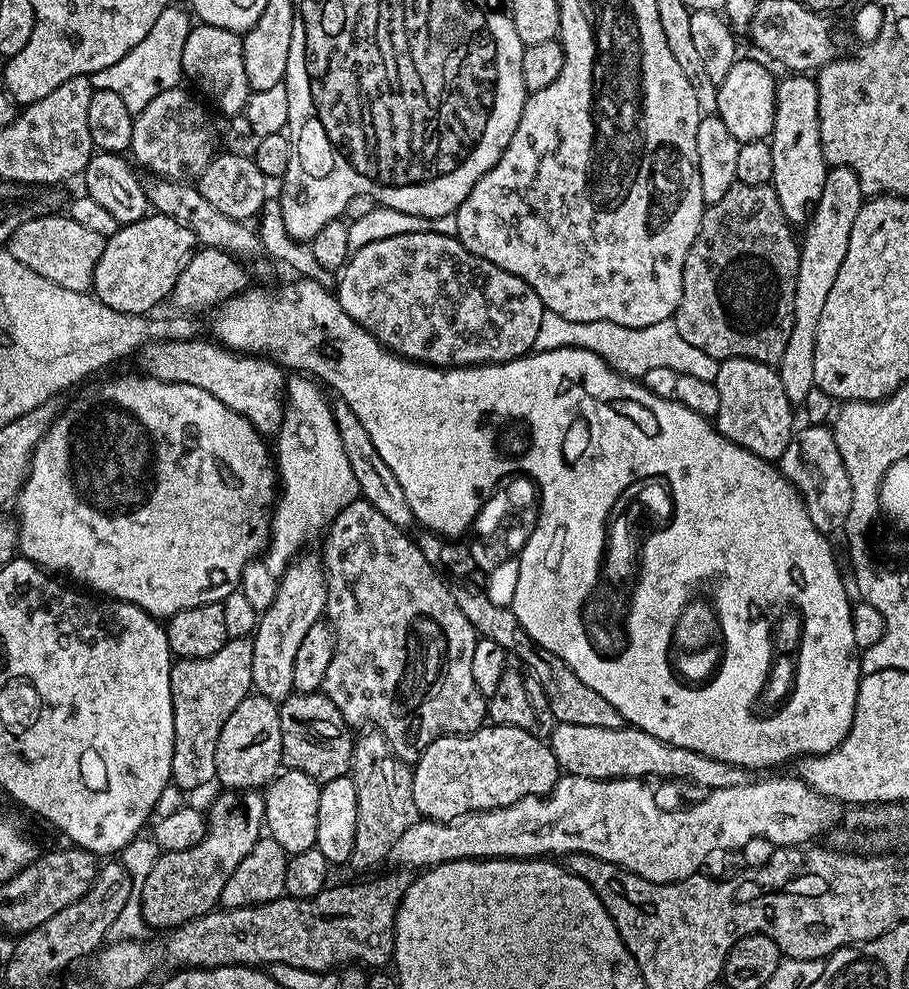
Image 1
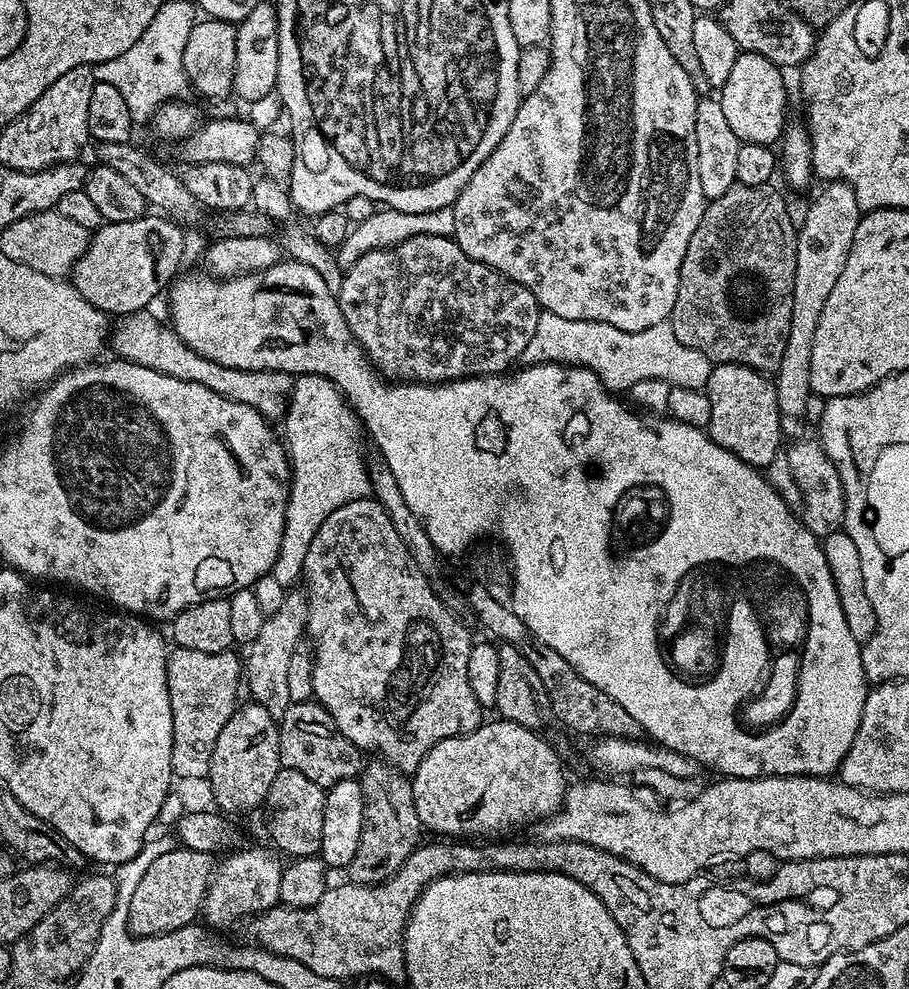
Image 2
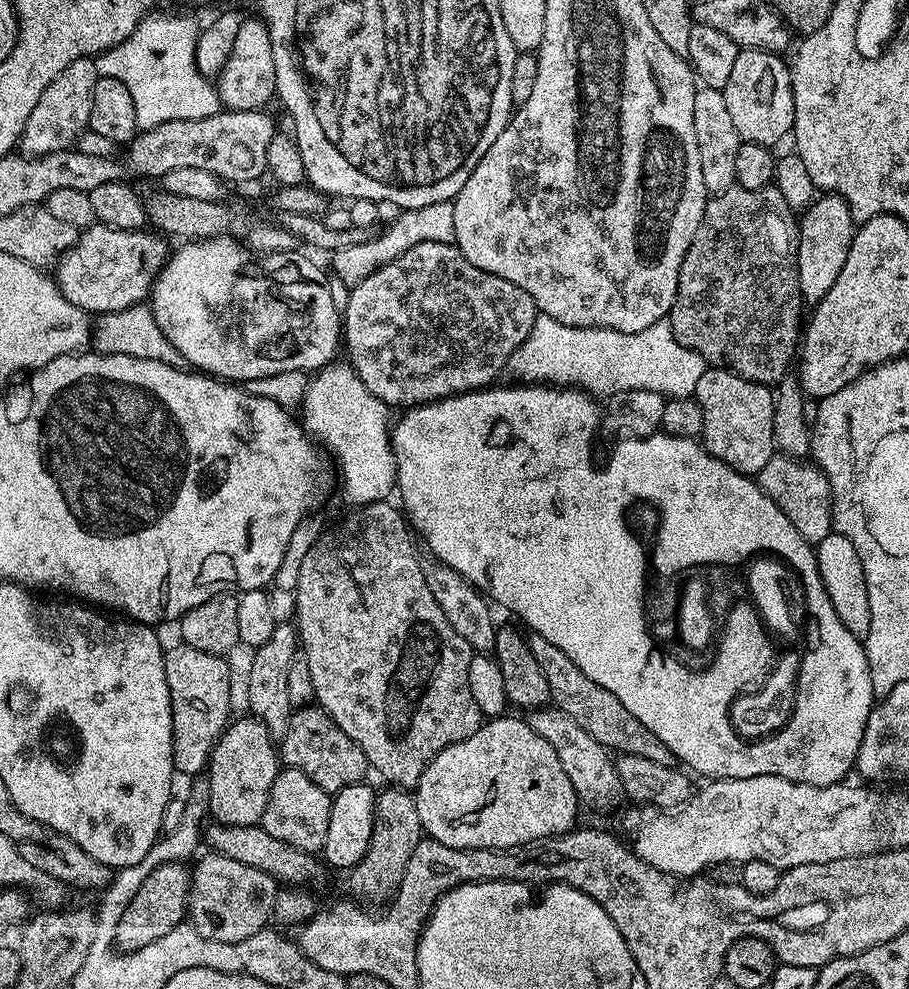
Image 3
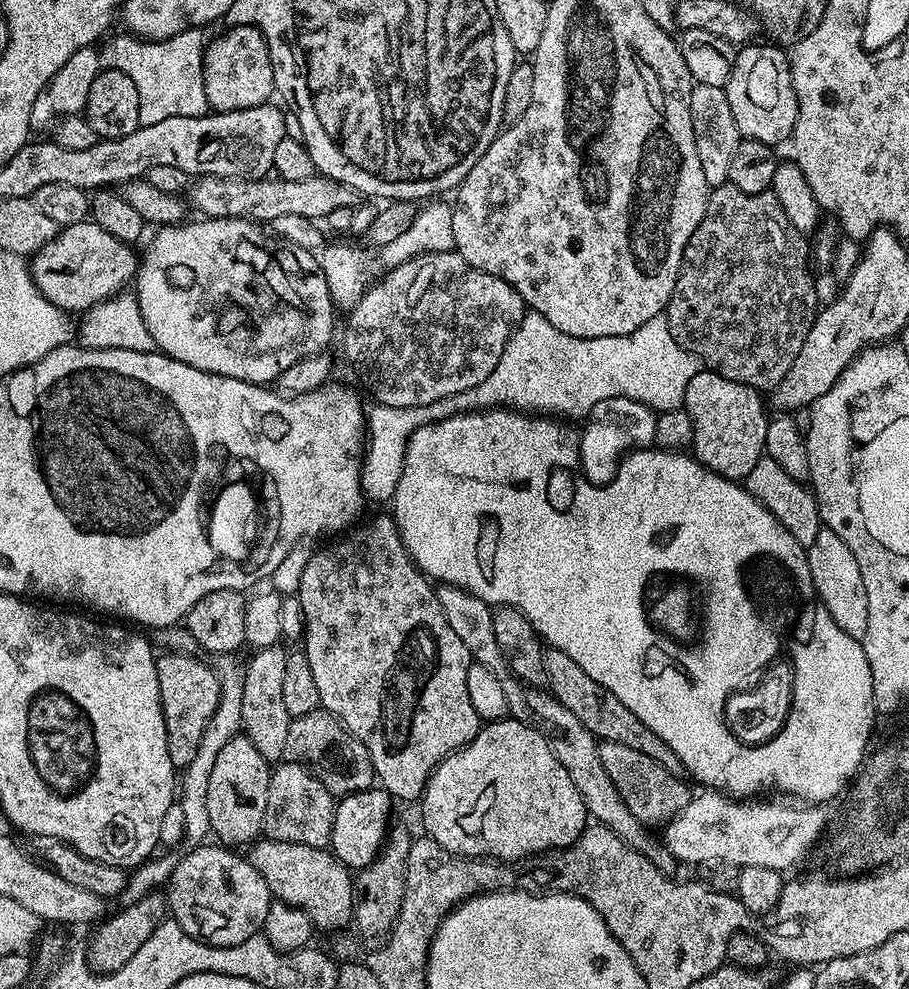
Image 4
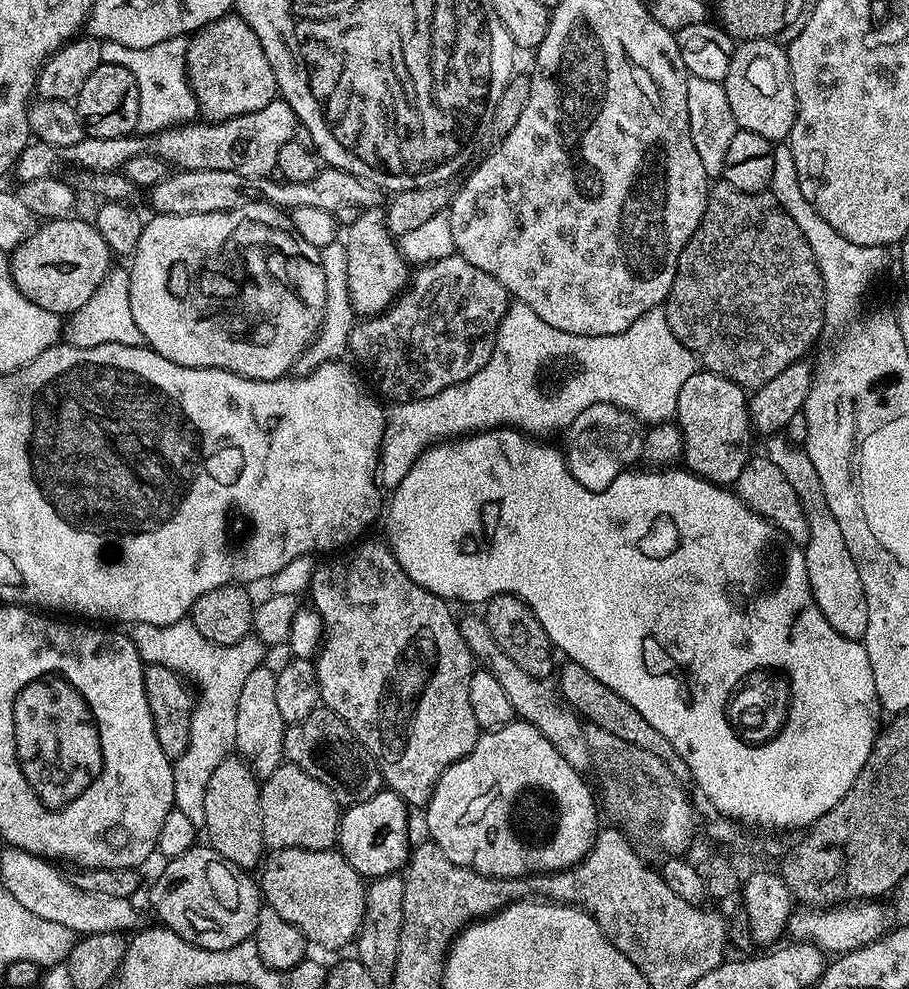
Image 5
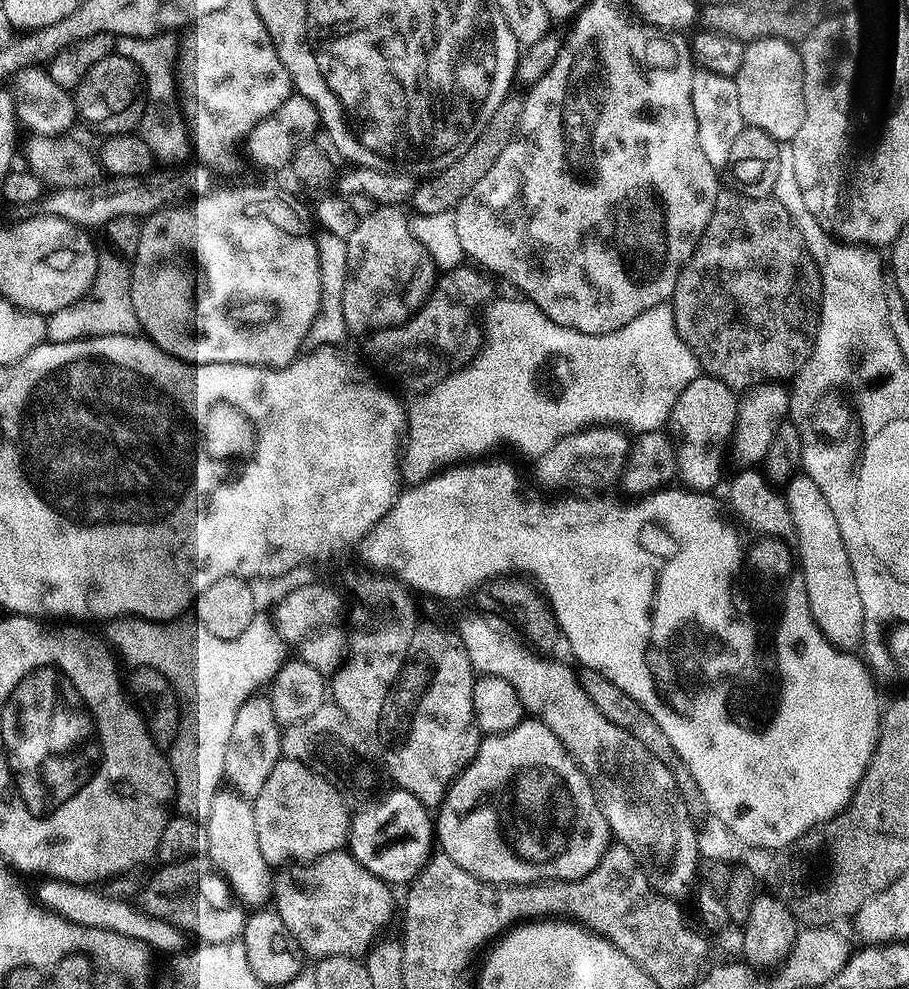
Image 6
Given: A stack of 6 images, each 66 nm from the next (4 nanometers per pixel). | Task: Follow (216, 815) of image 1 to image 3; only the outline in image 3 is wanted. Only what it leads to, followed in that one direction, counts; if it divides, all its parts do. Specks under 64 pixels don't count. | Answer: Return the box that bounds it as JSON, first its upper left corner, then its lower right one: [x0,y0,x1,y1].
[115,863,190,953]

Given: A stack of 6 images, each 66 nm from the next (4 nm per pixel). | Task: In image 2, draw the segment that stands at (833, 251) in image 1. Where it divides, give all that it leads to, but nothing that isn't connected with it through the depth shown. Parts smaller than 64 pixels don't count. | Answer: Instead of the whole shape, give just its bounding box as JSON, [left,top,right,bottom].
[774,180,861,441]

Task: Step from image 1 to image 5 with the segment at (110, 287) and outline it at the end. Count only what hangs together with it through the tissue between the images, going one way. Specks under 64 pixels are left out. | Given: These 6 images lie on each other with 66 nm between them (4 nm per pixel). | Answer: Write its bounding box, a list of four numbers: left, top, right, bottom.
[10,219,114,318]

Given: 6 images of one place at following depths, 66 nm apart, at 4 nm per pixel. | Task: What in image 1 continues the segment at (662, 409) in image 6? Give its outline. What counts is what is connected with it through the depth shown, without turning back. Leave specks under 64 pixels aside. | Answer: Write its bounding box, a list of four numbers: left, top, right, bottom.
[536,311,720,381]

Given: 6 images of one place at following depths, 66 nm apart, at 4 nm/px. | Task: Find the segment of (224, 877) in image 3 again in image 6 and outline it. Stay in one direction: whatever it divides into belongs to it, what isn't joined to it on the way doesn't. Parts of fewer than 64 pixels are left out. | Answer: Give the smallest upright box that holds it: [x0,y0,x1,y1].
[138,855,246,944]

